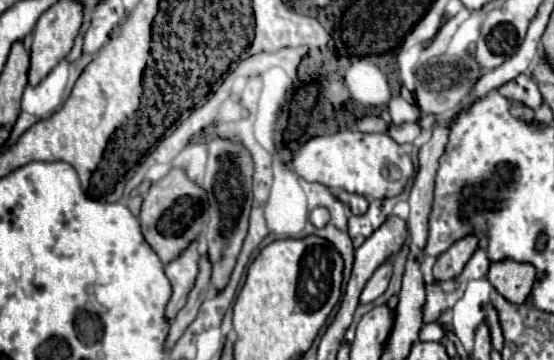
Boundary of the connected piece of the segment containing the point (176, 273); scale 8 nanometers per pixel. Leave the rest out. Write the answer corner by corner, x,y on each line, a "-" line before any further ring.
194,243
194,245
190,245
190,249
185,249
178,259
174,259
170,265
164,267
164,273
170,279
172,291
174,291
170,297
170,303
166,307
166,317
170,321
174,321
176,313
186,305
186,297
196,281
199,258
200,255
196,251
196,243

